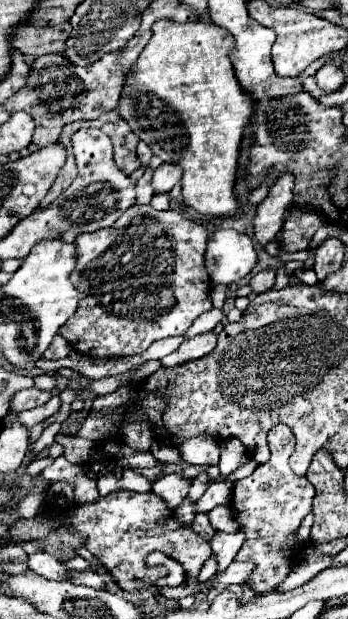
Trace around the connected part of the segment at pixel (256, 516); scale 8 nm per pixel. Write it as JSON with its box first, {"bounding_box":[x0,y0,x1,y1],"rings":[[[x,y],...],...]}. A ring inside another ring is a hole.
{"bounding_box":[231,424,315,594],"rings":[[[277,424],[269,432],[269,448],[271,448],[271,460],[267,464],[261,464],[251,476],[237,480],[231,500],[231,510],[235,514],[235,520],[247,532],[247,540],[243,542],[235,560],[255,562],[249,586],[259,594],[275,590],[291,572],[293,548],[283,550],[283,544],[297,546],[295,532],[301,526],[305,514],[309,514],[315,496],[315,488],[311,486],[311,482],[305,476],[297,476],[289,468],[289,456],[293,454],[295,448],[295,436],[285,424]]]}

